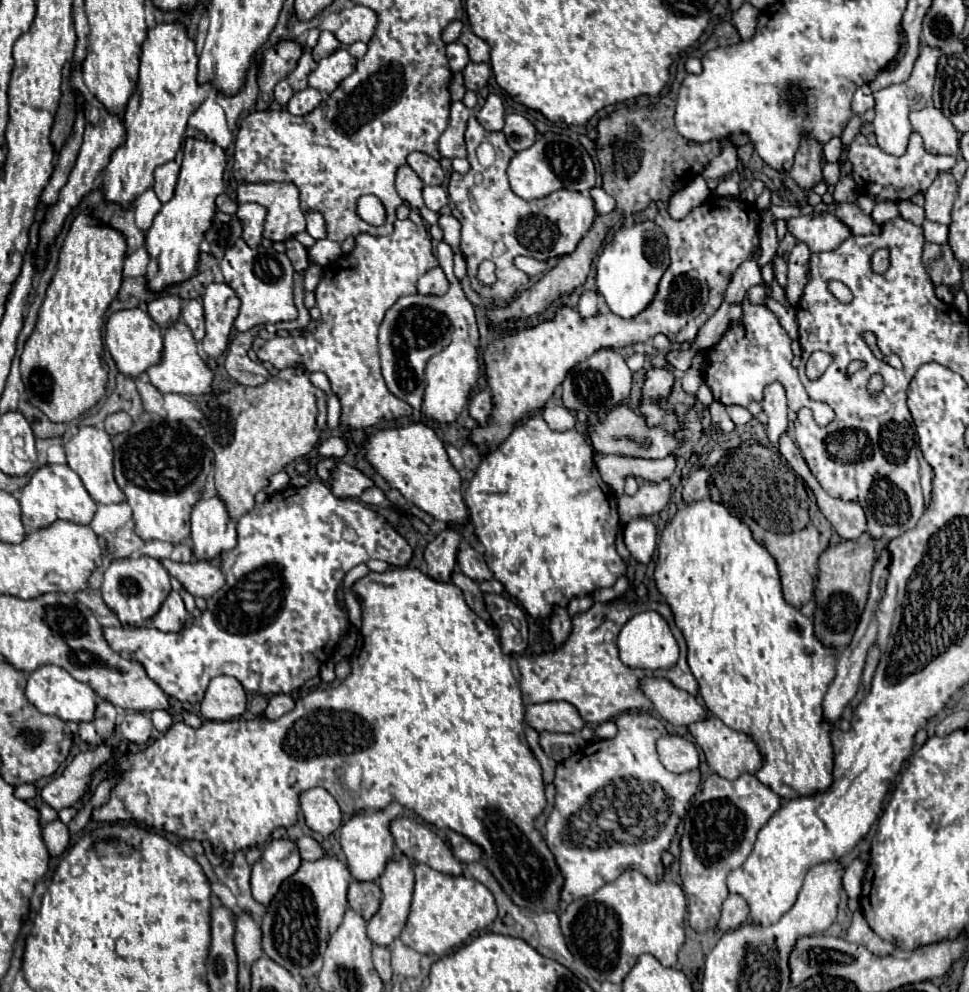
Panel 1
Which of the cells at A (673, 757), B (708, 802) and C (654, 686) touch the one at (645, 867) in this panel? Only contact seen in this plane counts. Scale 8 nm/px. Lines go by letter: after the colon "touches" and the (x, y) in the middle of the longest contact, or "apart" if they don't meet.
A: touches (664, 765)
B: touches (691, 800)
C: touches (659, 716)

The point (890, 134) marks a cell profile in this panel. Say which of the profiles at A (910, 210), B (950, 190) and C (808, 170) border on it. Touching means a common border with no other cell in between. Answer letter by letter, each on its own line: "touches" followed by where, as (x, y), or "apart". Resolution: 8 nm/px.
A: apart
B: apart
C: apart

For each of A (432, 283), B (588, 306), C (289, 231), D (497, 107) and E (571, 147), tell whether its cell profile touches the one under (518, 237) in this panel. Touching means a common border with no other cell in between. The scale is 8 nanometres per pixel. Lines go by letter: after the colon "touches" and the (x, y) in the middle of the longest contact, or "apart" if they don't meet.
A: apart
B: apart
C: apart
D: touches (483, 126)
E: touches (539, 198)

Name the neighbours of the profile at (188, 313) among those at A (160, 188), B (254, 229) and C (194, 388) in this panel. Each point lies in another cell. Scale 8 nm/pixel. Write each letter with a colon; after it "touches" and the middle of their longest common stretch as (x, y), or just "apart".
A: apart
B: apart
C: touches (190, 330)

